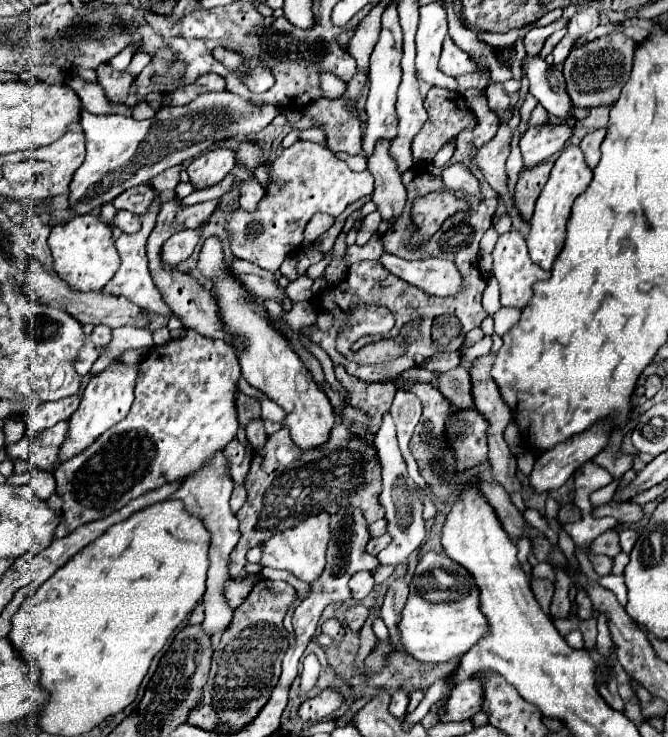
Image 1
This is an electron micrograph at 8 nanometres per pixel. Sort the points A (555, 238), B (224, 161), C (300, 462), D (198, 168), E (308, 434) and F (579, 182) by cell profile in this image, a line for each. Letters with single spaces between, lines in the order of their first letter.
A F
B D
C
E

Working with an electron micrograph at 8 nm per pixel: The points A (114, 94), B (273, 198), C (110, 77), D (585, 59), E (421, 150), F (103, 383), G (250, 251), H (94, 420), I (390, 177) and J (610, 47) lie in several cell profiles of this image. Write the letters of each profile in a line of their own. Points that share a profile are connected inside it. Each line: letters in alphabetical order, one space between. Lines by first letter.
A C
B G
D J
E
F H
I

